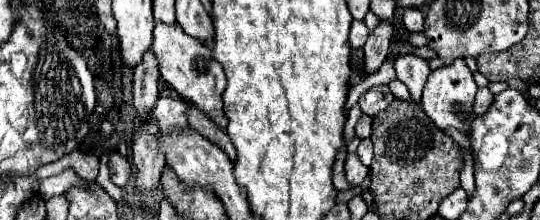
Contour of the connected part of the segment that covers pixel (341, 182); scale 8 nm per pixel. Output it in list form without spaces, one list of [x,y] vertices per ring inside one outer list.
[[[340,150],[338,160],[336,160],[336,168],[334,168],[334,186],[336,186],[338,190],[342,190],[342,192],[346,192],[346,190],[350,190],[350,188],[352,188],[352,186],[348,184],[346,176],[344,176],[344,168],[342,168],[344,158],[346,158],[346,152],[344,152],[344,150]]]

